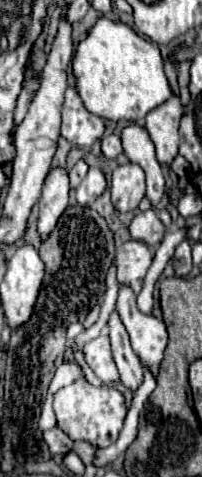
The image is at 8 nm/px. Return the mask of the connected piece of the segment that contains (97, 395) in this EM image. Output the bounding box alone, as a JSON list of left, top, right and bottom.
[53,378,127,448]

